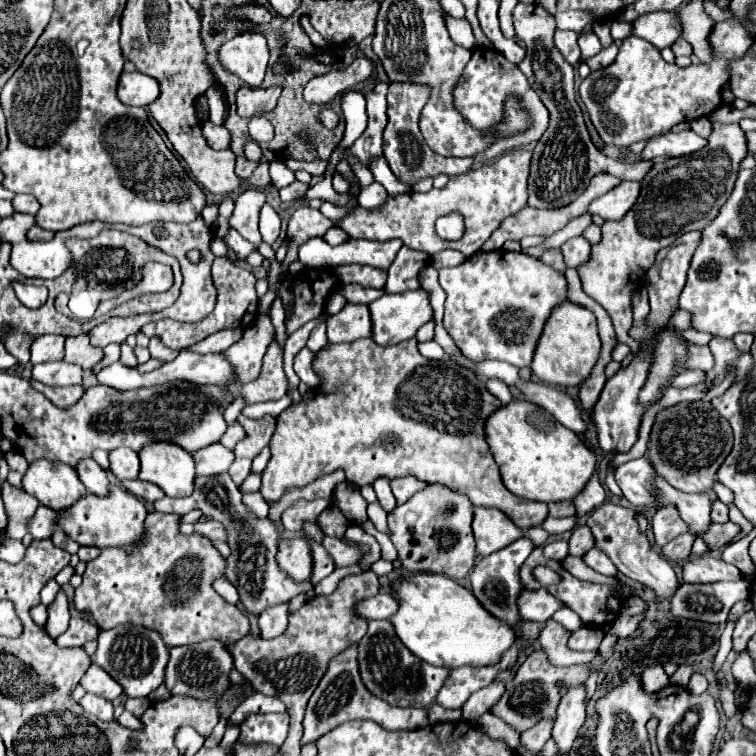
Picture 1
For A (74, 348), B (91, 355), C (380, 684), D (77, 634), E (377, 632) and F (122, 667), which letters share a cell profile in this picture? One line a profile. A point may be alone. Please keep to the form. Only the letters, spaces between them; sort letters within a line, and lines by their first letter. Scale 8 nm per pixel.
A B
C E
D
F

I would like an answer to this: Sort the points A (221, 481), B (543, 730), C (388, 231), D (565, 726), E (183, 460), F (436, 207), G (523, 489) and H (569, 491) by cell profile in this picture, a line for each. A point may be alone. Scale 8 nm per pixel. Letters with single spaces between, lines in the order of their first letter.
A
B
C F
D
E
G H

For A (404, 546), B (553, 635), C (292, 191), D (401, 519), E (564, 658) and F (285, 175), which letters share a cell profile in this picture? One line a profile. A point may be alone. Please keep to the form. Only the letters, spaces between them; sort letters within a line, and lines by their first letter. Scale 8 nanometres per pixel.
A D
B E
C
F

